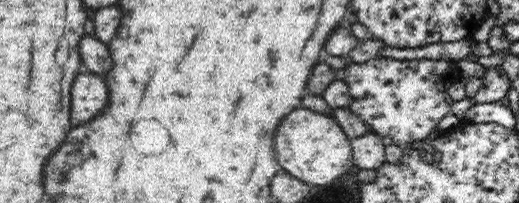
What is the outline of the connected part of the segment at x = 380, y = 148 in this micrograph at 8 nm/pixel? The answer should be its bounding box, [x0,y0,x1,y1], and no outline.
[350,130,386,170]

